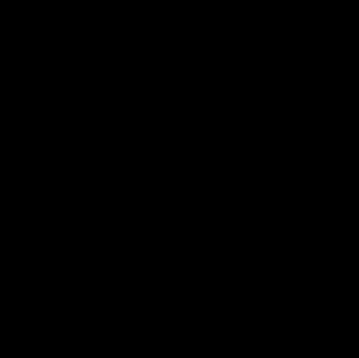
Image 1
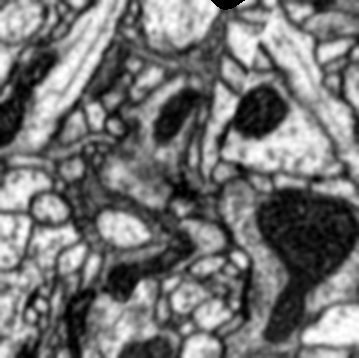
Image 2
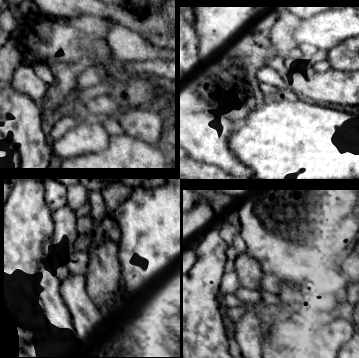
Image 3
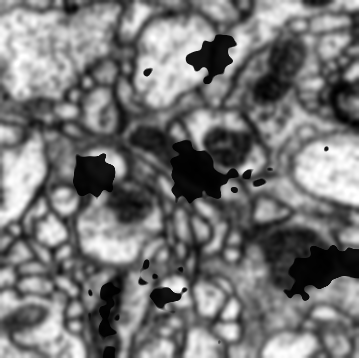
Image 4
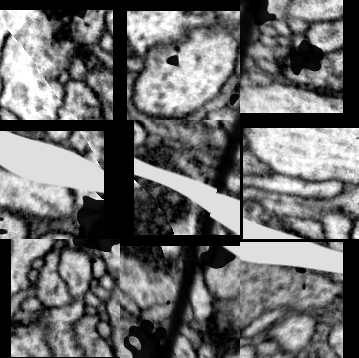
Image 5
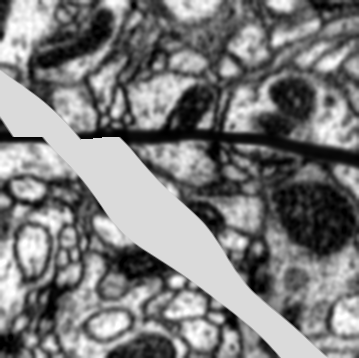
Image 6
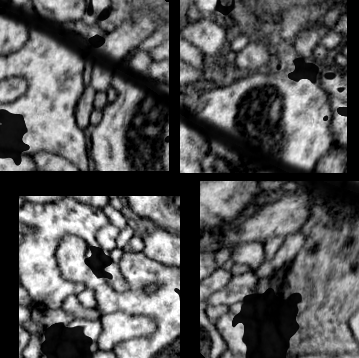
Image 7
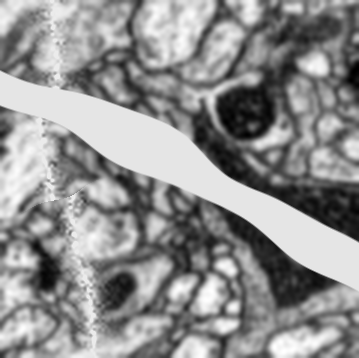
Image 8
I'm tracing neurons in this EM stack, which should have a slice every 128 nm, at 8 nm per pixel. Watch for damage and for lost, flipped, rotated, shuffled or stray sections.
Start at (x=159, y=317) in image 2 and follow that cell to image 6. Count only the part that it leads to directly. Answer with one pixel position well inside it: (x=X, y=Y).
(x=158, y=303)

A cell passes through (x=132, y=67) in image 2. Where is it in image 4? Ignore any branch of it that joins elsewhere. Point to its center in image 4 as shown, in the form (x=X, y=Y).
(x=43, y=53)

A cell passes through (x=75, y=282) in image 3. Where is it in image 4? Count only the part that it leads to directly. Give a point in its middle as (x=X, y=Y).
(x=101, y=116)

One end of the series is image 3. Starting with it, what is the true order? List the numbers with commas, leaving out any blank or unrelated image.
3, 5, 4, 8, 2, 6, 7

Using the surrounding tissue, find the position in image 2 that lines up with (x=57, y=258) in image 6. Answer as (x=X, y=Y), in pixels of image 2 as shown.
(x=63, y=272)

